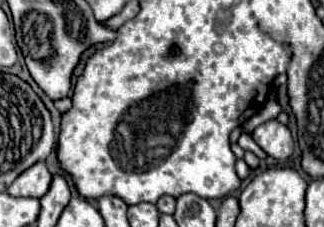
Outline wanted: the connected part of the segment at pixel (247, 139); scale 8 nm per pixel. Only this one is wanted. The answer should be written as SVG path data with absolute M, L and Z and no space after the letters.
M241 134L241 138L239 138L239 146L243 148L243 150L251 150L255 156L259 156L259 158L267 158L267 154L255 144L255 140L249 136L249 134Z

